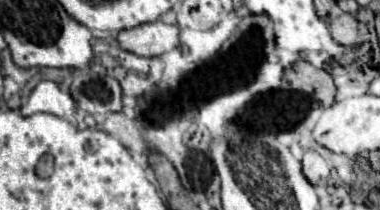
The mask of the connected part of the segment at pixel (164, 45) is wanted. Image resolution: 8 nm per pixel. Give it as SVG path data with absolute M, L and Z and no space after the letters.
M152 21L152 23L138 25L134 29L118 31L116 41L122 49L142 55L142 57L162 55L162 53L176 49L180 45L178 27L166 25L162 21Z

